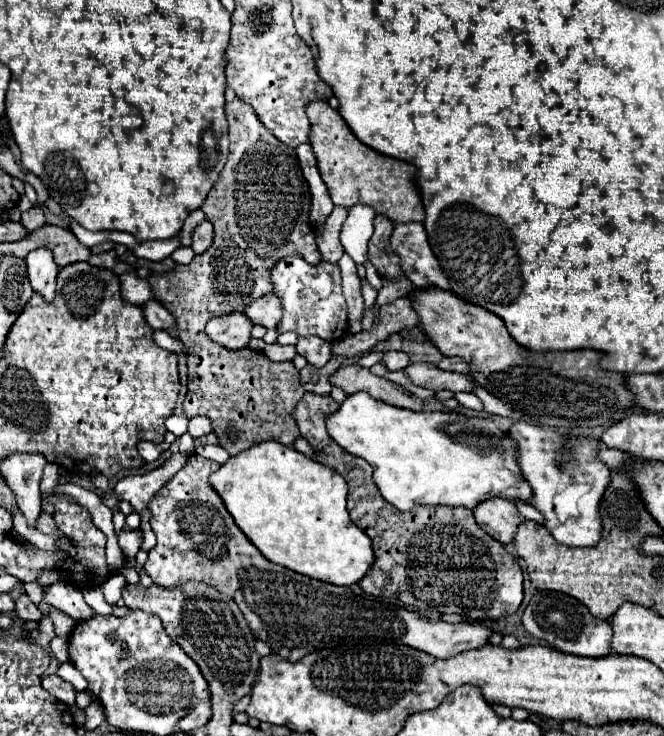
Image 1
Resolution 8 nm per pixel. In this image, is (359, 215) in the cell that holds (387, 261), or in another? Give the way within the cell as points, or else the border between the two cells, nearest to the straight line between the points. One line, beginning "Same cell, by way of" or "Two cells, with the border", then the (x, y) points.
Two cells, with the border (367, 259), (368, 244), (370, 243), (370, 238), (374, 233), (373, 221), (377, 215)

